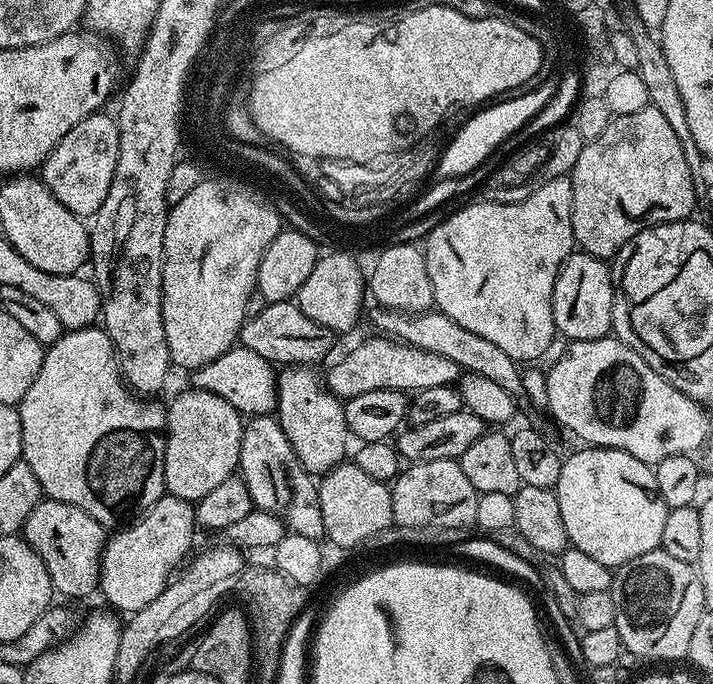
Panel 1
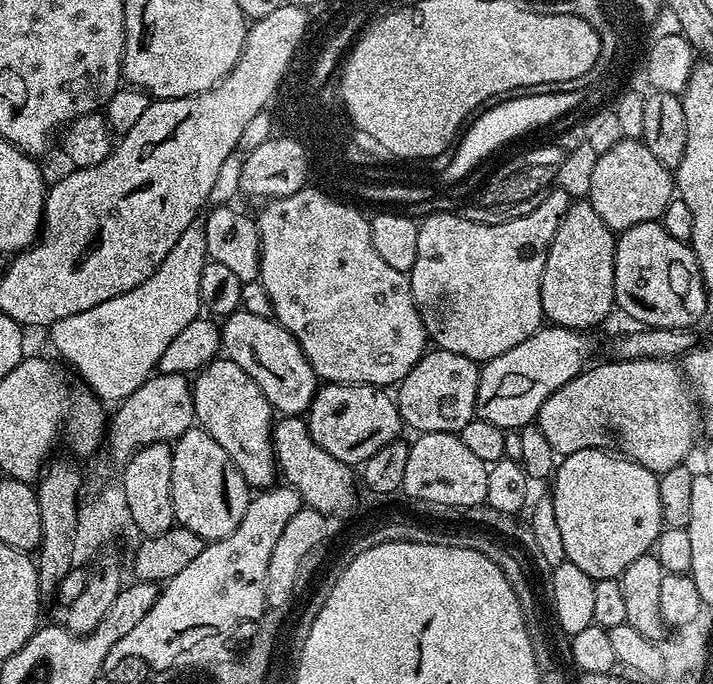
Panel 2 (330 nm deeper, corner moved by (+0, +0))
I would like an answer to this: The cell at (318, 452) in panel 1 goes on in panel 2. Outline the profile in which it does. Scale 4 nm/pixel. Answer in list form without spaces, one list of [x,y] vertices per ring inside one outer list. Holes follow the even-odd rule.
[[[237,310],[223,321],[222,348],[227,359],[242,366],[242,370],[254,378],[277,413],[286,416],[307,413],[316,396],[318,377],[300,344],[279,322]]]

